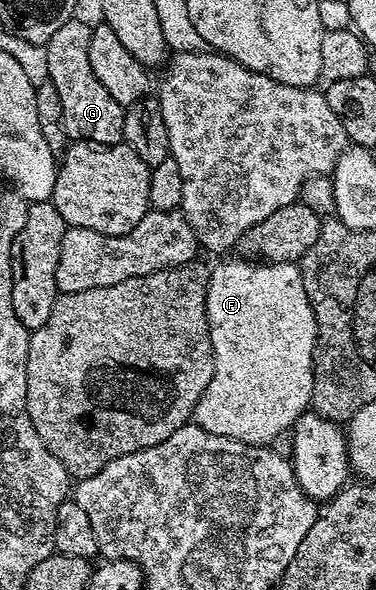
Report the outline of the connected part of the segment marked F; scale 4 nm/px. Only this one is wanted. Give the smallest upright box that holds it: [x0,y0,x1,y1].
[192,257,318,445]

